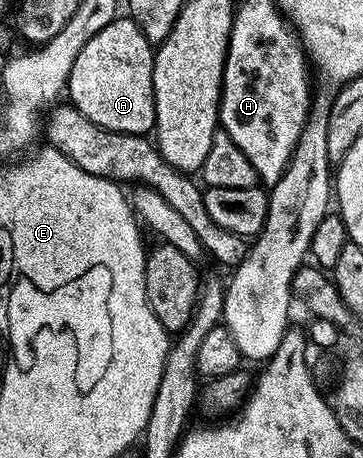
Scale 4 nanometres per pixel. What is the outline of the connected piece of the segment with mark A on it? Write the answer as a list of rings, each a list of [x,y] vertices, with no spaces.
[[[117,16],[97,36],[81,48],[77,60],[67,77],[66,93],[71,94],[70,105],[80,110],[86,118],[93,120],[106,130],[116,130],[126,134],[150,135],[155,128],[155,93],[153,92],[153,68],[155,67],[155,50],[153,43],[141,32],[141,28],[130,17]]]

